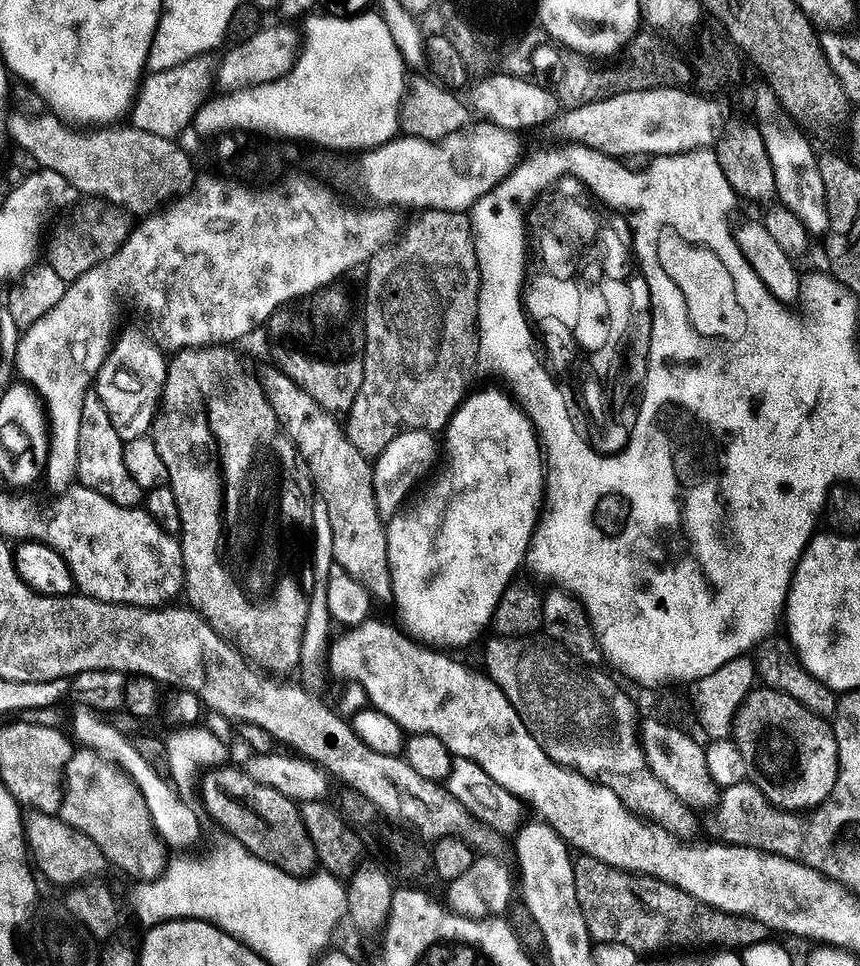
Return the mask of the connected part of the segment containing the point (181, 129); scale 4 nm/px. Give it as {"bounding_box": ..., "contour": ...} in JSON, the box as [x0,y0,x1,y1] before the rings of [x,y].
{"bounding_box":[130,54,218,141],"contour":[[[210,54],[193,57],[170,70],[151,71],[135,97],[130,113],[131,125],[145,134],[175,141],[189,128],[201,107],[211,97],[217,78],[218,62]]]}

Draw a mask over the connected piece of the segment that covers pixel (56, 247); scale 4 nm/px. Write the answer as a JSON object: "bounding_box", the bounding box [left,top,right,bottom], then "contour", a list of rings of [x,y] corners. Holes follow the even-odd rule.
{"bounding_box":[46,198,134,282],"contour":[[[84,198],[59,217],[52,237],[46,240],[46,264],[67,282],[107,265],[126,244],[134,229],[133,217],[122,207],[101,198]],[[48,244],[48,248],[47,248]],[[107,262],[107,264],[106,264]]]}

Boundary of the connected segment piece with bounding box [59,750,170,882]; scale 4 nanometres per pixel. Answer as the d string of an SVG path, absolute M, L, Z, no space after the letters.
M89 750L75 751L67 772L63 776L63 804L59 817L72 828L78 829L90 842L99 846L109 865L117 864L126 875L133 876L136 879L134 881L156 881L165 875L170 864L168 863L170 852L152 824L147 802L140 793L139 786L118 764L105 759L99 753Z

